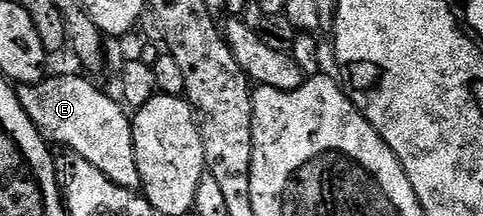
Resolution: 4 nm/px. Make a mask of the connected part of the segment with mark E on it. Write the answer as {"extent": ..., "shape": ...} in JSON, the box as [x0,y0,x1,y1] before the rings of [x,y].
{"extent":[17,75,140,189],"shape":[[[59,75],[56,79],[44,77],[40,83],[20,86],[17,94],[25,113],[48,144],[56,148],[68,147],[68,152],[80,155],[89,165],[101,169],[118,187],[135,189],[140,186],[131,119],[118,102],[115,104],[93,84],[75,75]]]}

